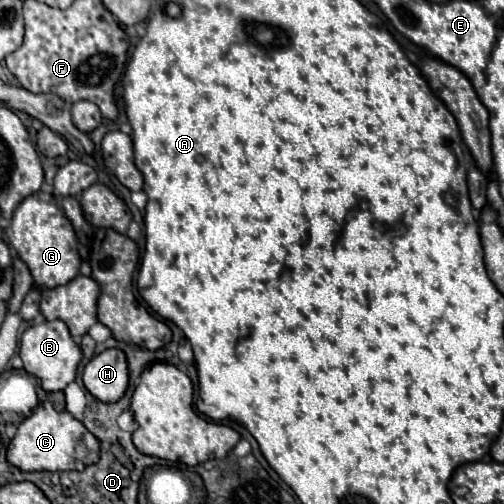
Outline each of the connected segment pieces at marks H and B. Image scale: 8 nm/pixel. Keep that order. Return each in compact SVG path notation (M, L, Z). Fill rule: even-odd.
M120 348L96 354L84 368L84 384L100 402L116 402L128 388L128 362Z
M62 320L54 322L44 322L30 326L20 340L20 358L24 362L24 370L28 374L34 374L42 380L42 388L48 392L58 392L64 390L70 382L74 382L78 364L82 360L82 350L74 342L74 338L68 332L68 326Z

